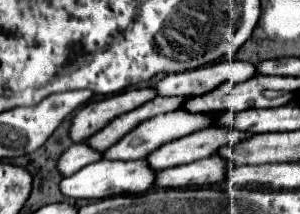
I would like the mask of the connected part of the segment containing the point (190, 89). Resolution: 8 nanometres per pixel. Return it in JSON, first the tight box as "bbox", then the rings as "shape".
{"bbox":[155,60,257,96],"shape":[[[223,60],[203,68],[169,74],[157,82],[155,88],[159,96],[201,96],[225,82],[239,84],[253,76],[257,76],[255,64],[241,60]]]}

